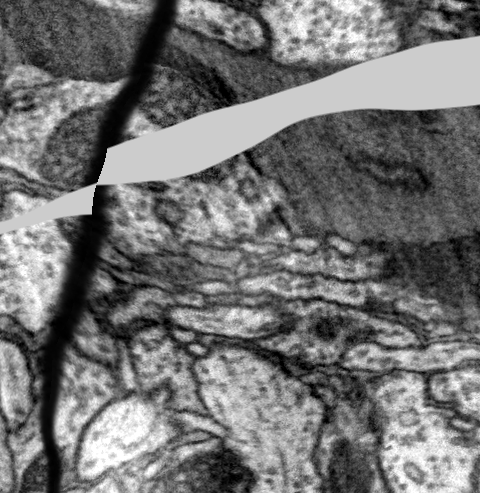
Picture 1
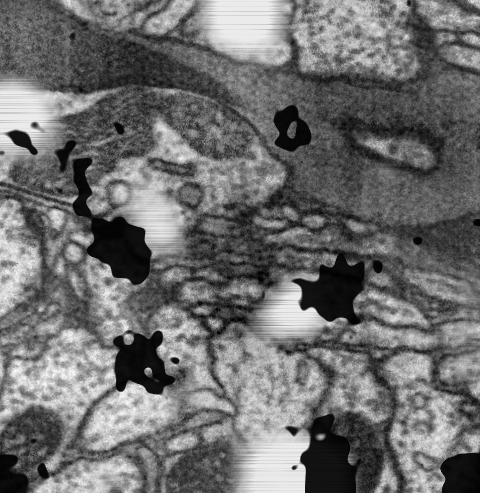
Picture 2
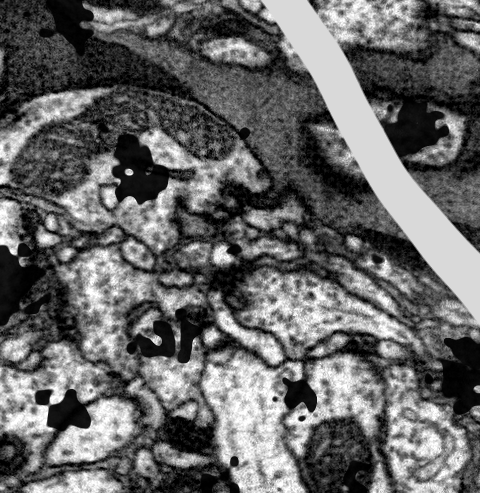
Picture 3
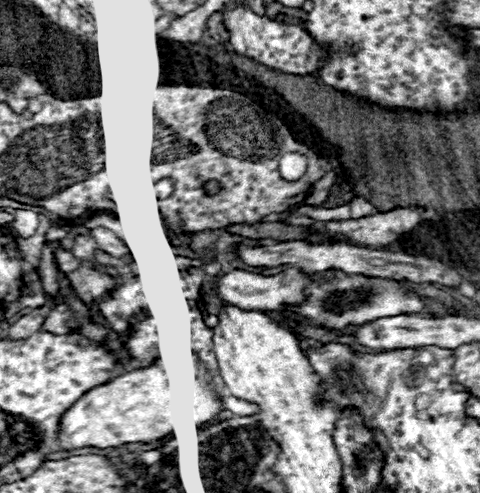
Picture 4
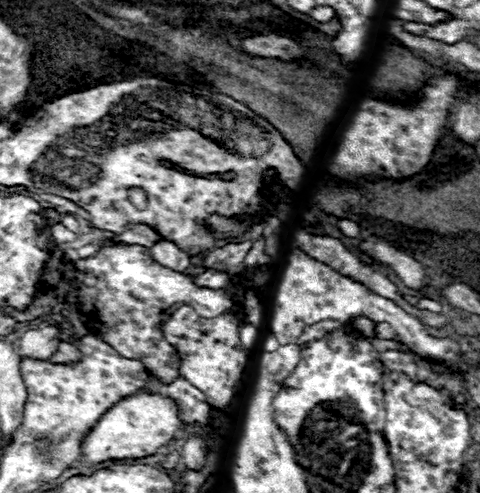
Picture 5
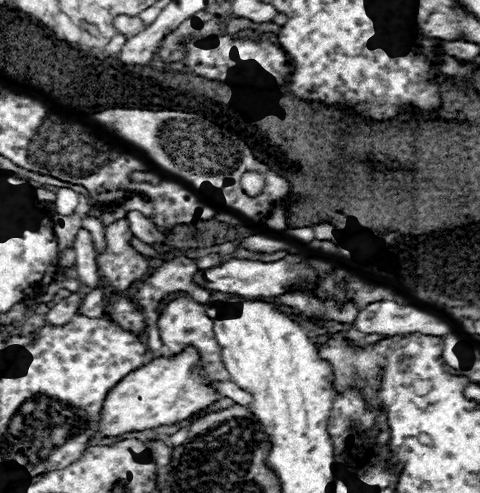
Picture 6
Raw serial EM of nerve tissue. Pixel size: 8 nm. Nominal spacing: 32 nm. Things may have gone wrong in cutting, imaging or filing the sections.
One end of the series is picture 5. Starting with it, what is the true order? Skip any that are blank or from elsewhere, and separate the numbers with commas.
5, 3, 2, 1, 6, 4

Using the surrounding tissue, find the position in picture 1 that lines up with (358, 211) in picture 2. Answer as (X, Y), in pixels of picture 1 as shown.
(353, 235)

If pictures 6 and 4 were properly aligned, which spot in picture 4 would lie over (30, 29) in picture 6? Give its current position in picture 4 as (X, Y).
(36, 16)

